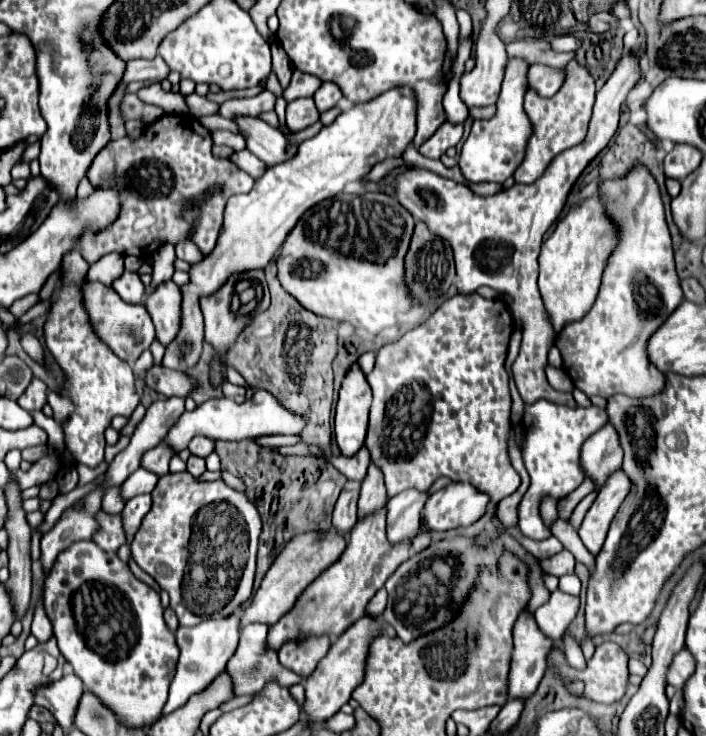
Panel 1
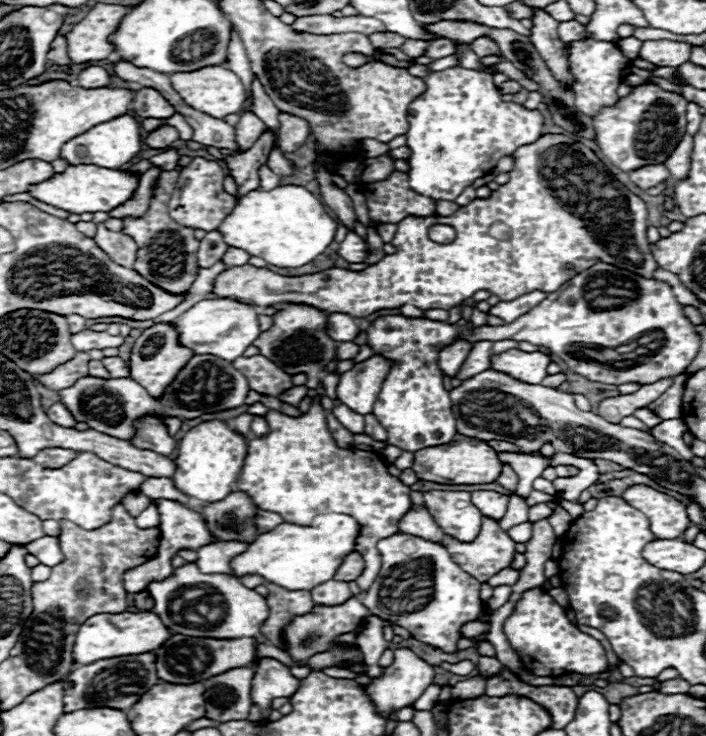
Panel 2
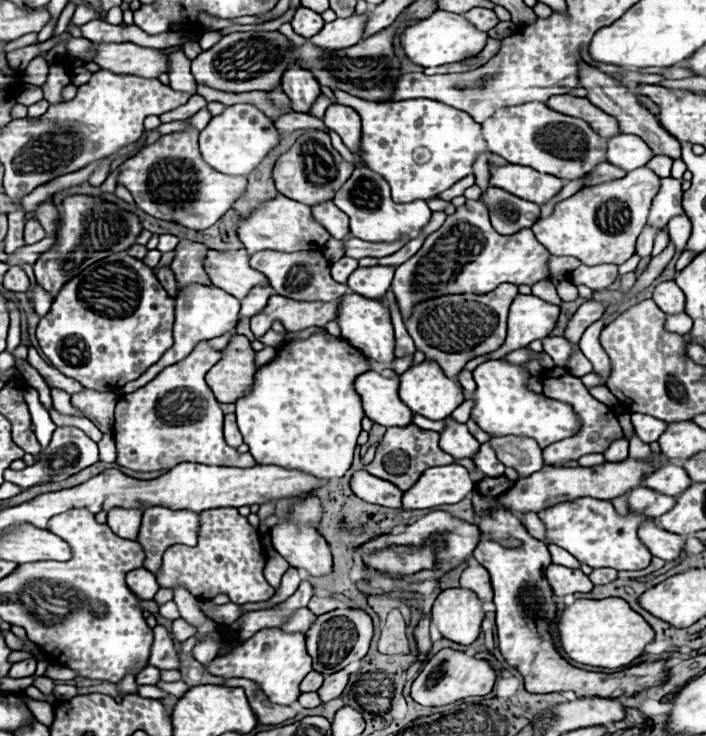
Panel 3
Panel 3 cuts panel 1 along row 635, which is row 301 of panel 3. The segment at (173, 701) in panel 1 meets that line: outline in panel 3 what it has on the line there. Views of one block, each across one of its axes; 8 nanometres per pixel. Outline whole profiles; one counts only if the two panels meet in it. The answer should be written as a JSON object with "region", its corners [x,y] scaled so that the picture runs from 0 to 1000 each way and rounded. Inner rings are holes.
{"region":[[[266,389],[266,391],[255,394],[249,402],[249,421],[246,421],[246,429],[249,429],[249,435],[246,435],[246,467],[244,467],[244,473],[238,473],[229,481],[229,486],[215,500],[207,503],[207,508],[201,508],[201,524],[207,519],[212,519],[218,511],[224,511],[224,505],[232,503],[235,497],[244,497],[244,495],[261,489],[275,476],[275,470],[280,465],[326,451],[337,440],[337,424],[340,424],[340,410],[312,391]]]}

